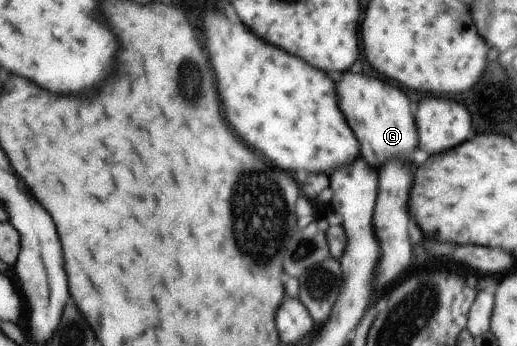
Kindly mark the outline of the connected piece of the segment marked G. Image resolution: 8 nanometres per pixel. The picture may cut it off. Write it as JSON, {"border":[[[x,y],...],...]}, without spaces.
{"border":[[[350,74],[338,82],[338,92],[342,92],[342,112],[346,112],[346,120],[350,120],[350,128],[358,132],[358,140],[362,140],[362,158],[370,168],[378,170],[384,162],[394,158],[410,160],[418,140],[408,98],[378,78],[368,78],[362,74]]]}

